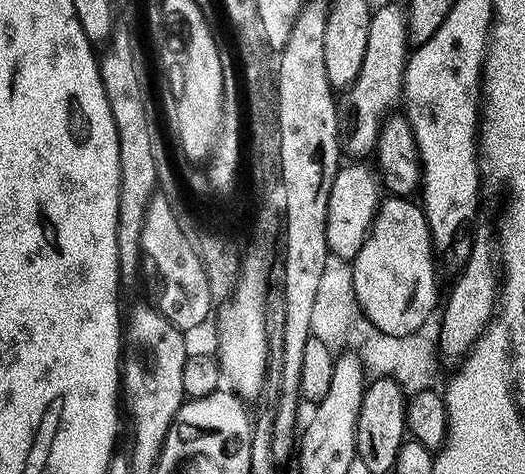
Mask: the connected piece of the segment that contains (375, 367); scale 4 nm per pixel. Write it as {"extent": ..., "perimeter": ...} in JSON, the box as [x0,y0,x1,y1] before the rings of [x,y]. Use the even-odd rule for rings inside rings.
{"extent":[359,310,442,395],"perimeter":[[[435,310],[429,313],[425,323],[405,336],[371,335],[359,349],[363,361],[364,370],[372,378],[391,377],[406,389],[408,394],[414,395],[434,386],[434,379],[439,364],[439,341],[441,333],[442,312]]]}

